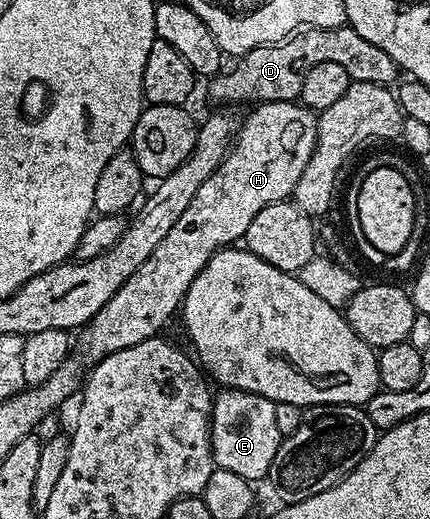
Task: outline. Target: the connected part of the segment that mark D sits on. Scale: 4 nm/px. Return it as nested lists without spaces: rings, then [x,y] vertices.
[[[344,23],[332,29],[306,28],[276,45],[253,47],[253,51],[244,53],[241,59],[234,62],[235,66],[231,70],[228,68],[210,78],[211,97],[220,101],[218,104],[223,107],[239,107],[235,105],[243,105],[246,101],[298,102],[301,83],[305,83],[309,67],[317,67],[317,63],[337,63],[345,67],[345,71],[349,71],[352,81],[368,81],[388,87],[396,84],[395,76],[400,76],[401,73],[398,63],[389,59],[389,55],[385,55],[381,47],[373,47],[369,39],[361,39],[357,31]]]

